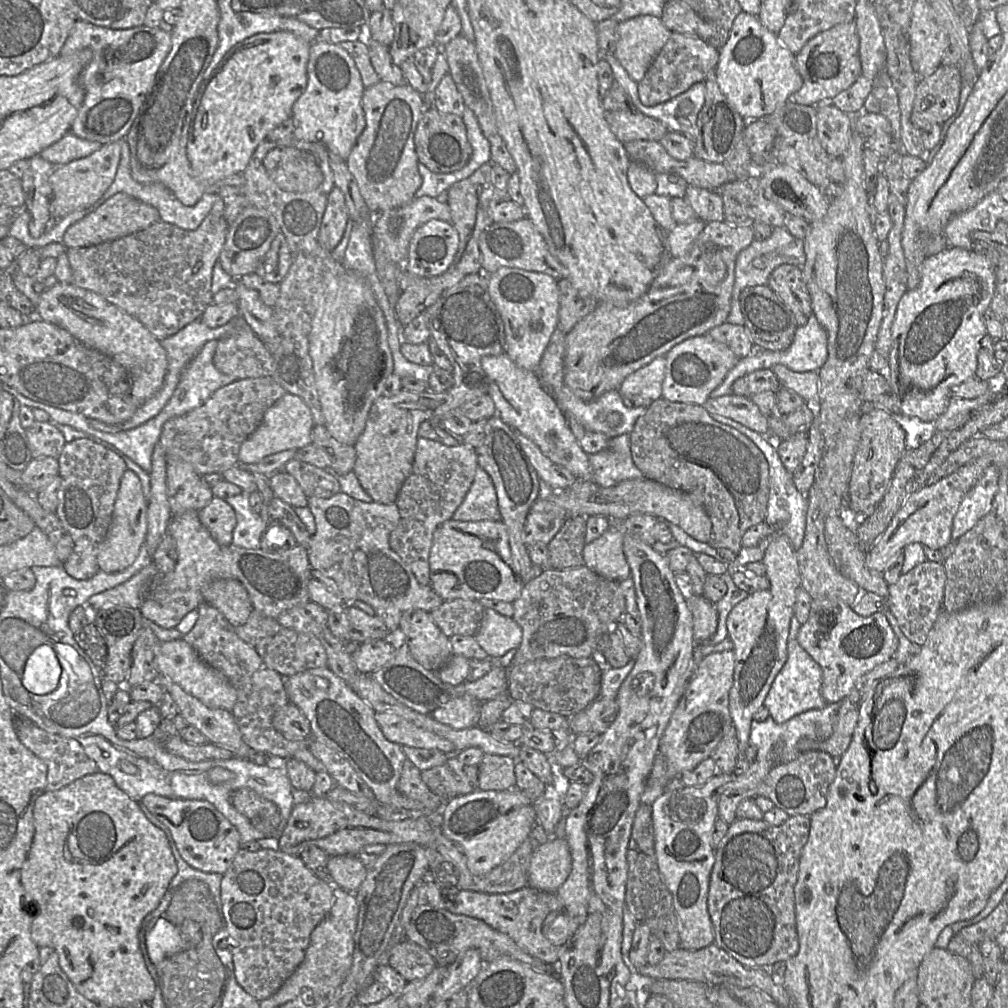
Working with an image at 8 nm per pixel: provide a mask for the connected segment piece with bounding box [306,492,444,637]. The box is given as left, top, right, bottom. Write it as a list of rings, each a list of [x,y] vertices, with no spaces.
[[[339,492],[329,498],[310,497],[307,507],[311,510],[316,524],[316,531],[311,535],[306,548],[310,568],[335,582],[346,606],[357,600],[367,603],[394,637],[399,633],[399,622],[403,613],[413,609],[431,613],[444,603],[430,585],[421,585],[417,581],[410,567],[390,548],[389,536],[397,527],[400,518],[395,503],[365,503]]]

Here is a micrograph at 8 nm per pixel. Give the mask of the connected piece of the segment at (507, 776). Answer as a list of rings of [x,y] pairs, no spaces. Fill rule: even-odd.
[[[484,754],[478,767],[478,789],[503,791],[516,788],[515,764],[517,759],[508,756]]]

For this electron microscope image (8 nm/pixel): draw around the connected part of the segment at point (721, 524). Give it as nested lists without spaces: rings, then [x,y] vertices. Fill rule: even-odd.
[[[663,397],[652,401],[646,412],[637,419],[633,430],[630,432],[630,447],[633,462],[641,471],[643,477],[684,493],[702,495],[702,505],[712,523],[711,534],[707,542],[711,547],[715,549],[730,549],[735,554],[738,554],[743,547],[741,541],[744,533],[749,528],[764,522],[769,498],[769,465],[765,456],[755,443],[745,435],[728,425],[714,420],[704,406],[691,403],[671,402]]]

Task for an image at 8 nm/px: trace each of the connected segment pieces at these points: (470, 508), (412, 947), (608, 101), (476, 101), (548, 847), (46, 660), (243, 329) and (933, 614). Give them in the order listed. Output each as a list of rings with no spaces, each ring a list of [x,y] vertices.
[[[477,467],[473,482],[452,518],[458,521],[500,520],[494,484],[481,467]]]
[[[404,940],[389,951],[388,964],[407,982],[429,975],[437,966],[435,959],[421,946]]]
[[[616,80],[602,98],[602,107],[610,130],[622,144],[634,140],[659,142],[669,131],[661,122],[639,111]]]
[[[459,35],[441,48],[441,52],[445,54],[449,66],[448,74],[453,78],[465,106],[473,111],[483,135],[490,143],[491,163],[499,165],[509,174],[515,173],[517,171],[516,164],[497,129],[494,107],[474,43],[463,35]]]
[[[551,837],[534,850],[528,886],[546,893],[556,893],[572,869],[572,858],[565,837]]]
[[[48,645],[39,646],[26,661],[22,684],[34,694],[52,693],[59,684],[61,670],[53,648]]]
[[[240,314],[235,320],[234,333],[218,340],[214,366],[234,380],[273,377],[275,361],[272,354]]]
[[[925,561],[916,565],[906,574],[901,574],[897,582],[888,585],[888,606],[895,616],[903,634],[921,647],[942,610],[946,581],[943,563]]]

